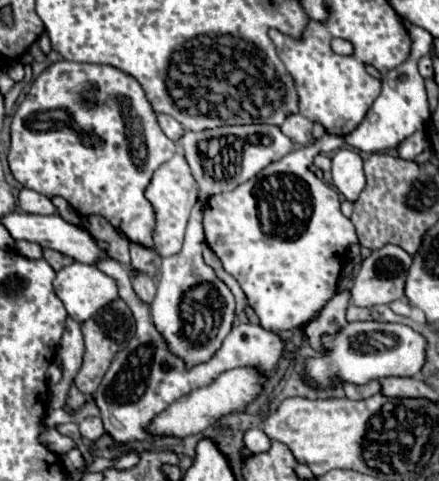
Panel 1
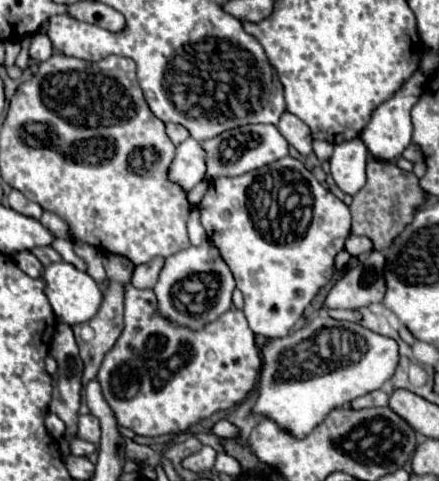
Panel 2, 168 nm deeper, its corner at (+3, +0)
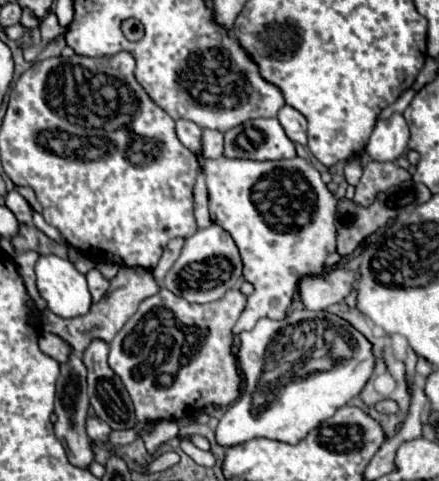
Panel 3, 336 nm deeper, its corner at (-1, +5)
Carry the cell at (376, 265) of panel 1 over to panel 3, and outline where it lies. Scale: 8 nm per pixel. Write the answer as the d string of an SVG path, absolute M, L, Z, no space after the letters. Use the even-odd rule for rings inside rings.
M341 268L305 276L297 286L299 298L307 310L327 310L327 306L341 302L353 290L355 278L357 272L345 272Z

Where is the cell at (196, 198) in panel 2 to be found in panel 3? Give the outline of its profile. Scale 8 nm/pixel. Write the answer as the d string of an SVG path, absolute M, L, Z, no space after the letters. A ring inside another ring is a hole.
M177 120L177 136L179 140L193 152L197 154L200 168L204 169L205 160L201 157L201 135L203 130L189 120Z

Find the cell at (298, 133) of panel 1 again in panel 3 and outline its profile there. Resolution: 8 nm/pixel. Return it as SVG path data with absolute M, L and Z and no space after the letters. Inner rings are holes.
M283 106L279 110L279 122L285 130L285 134L299 144L307 144L307 120L301 112L297 112L291 106Z

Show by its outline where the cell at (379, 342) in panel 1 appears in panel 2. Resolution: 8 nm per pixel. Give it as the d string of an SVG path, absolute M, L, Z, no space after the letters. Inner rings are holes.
M313 317L307 325L283 339L271 339L263 349L259 399L253 413L269 415L295 437L311 433L331 409L351 403L355 397L381 389L395 375L399 345L367 327L331 317Z

